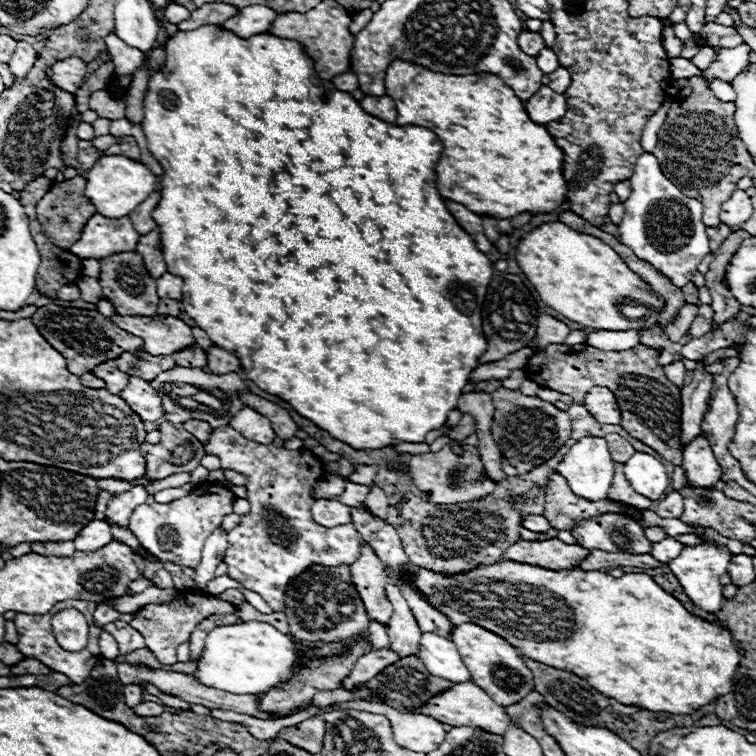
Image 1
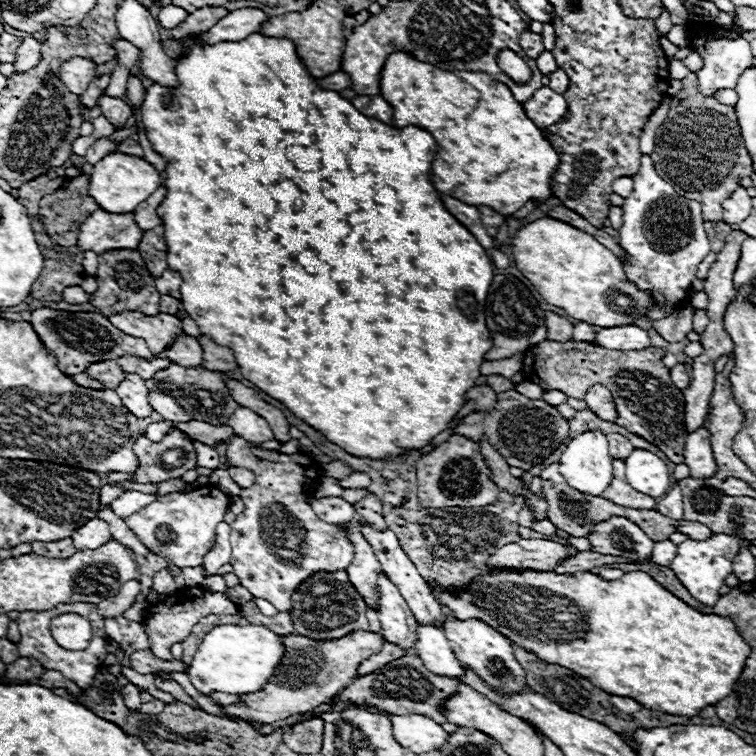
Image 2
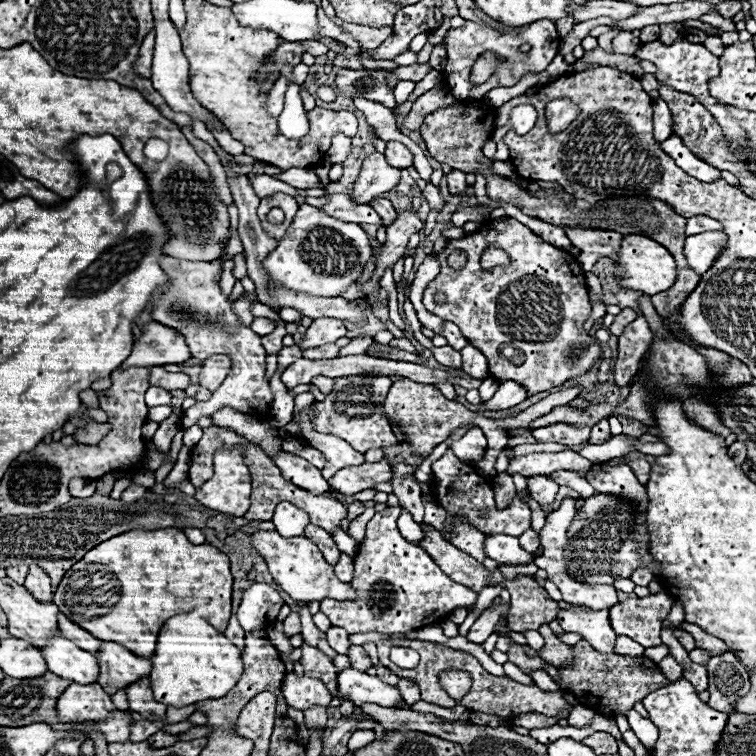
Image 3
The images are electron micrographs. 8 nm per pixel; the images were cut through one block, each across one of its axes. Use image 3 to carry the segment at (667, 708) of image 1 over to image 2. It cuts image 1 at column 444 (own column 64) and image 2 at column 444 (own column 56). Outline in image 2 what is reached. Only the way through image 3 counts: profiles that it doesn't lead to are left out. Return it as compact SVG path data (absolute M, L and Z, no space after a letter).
M488 570L486 574L478 576L464 594L456 594L452 590L442 590L436 584L430 584L434 596L438 598L440 604L448 606L450 612L458 618L458 620L468 620L468 618L476 618L486 622L488 626L492 626L494 630L498 630L500 634L504 634L506 638L510 638L512 642L516 642L518 646L522 646L524 650L536 654L540 660L548 662L548 664L558 664L564 666L568 670L574 670L576 674L588 678L594 686L606 690L608 694L614 696L622 696L622 698L634 698L638 704L642 704L644 708L652 708L652 710L662 710L666 714L698 714L702 708L720 702L720 698L728 696L732 692L732 686L736 684L736 678L740 676L740 670L744 668L744 662L750 654L750 646L740 638L740 634L736 632L736 626L730 622L730 618L720 618L720 616L706 616L694 608L690 608L688 604L684 604L680 598L676 598L672 592L668 592L664 586L660 586L650 574L646 572L628 572L624 574L620 580L604 580L598 574L592 572L574 572L574 574L556 574L556 572L538 572L538 570Z

